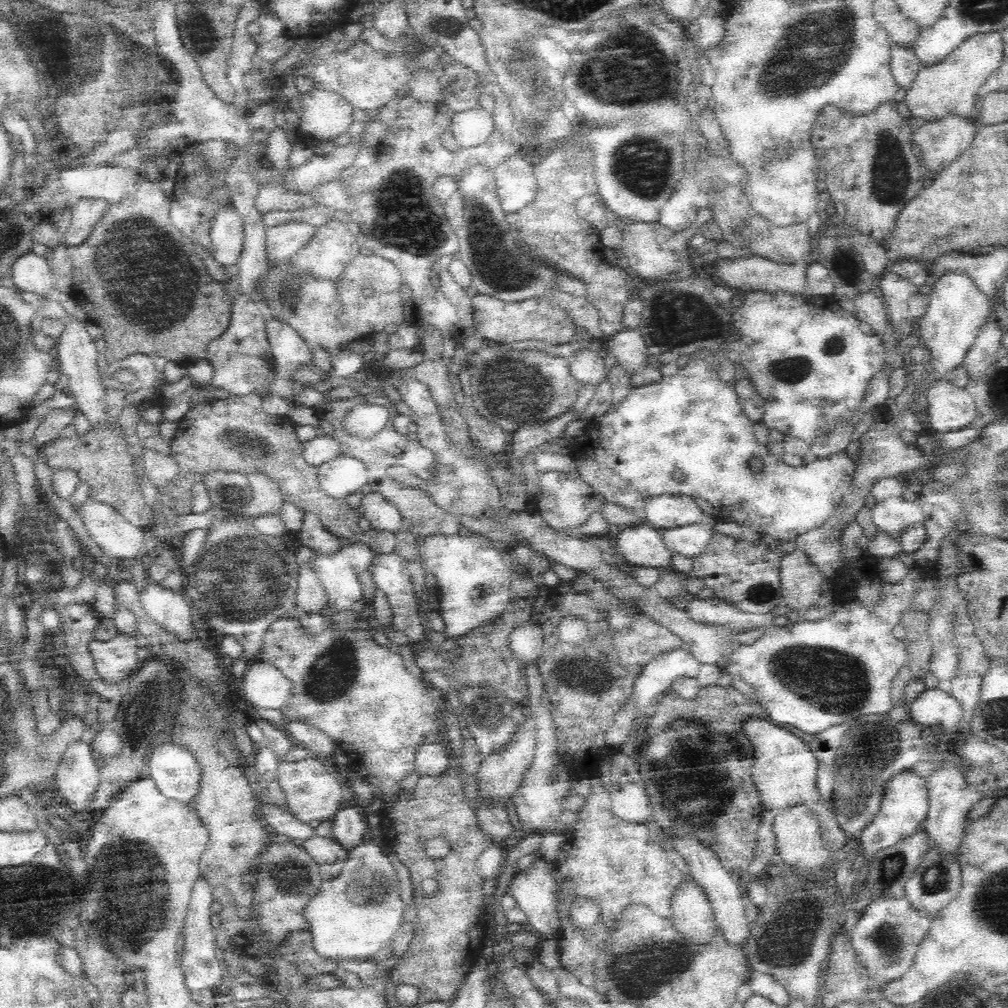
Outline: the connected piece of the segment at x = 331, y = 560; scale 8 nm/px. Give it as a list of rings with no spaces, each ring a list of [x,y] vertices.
[[[358,540],[356,544],[352,542],[344,542],[344,546],[334,552],[334,554],[328,554],[328,556],[320,556],[316,554],[312,548],[308,546],[300,546],[298,548],[298,564],[312,564],[312,568],[316,570],[320,582],[322,582],[322,588],[326,592],[326,610],[330,610],[330,616],[332,614],[338,614],[342,610],[350,610],[356,602],[360,602],[364,598],[364,592],[362,592],[362,584],[358,580],[358,574],[360,572],[370,572],[370,568],[374,566],[374,558],[378,558],[378,552],[374,552],[368,544],[364,544],[362,540]]]

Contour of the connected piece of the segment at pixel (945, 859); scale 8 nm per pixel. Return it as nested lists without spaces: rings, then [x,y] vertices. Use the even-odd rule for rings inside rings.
[[[934,846],[922,858],[922,864],[916,868],[914,876],[904,886],[904,896],[912,904],[914,910],[926,910],[930,918],[934,918],[942,908],[946,908],[962,890],[962,868],[958,858],[950,854],[942,854]]]

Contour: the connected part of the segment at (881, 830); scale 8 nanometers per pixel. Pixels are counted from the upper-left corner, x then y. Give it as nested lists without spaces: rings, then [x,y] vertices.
[[[904,770],[904,772],[896,774],[890,782],[886,782],[886,786],[884,786],[884,798],[882,798],[878,814],[858,834],[858,840],[864,846],[866,858],[874,860],[874,854],[878,854],[878,852],[882,852],[886,848],[892,848],[900,840],[906,840],[908,836],[912,836],[916,832],[916,828],[920,824],[924,824],[924,820],[928,816],[928,810],[930,810],[930,798],[928,798],[926,782],[928,782],[926,778],[918,776],[912,770]]]

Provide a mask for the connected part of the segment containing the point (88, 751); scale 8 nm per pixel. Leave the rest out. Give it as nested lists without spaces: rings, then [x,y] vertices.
[[[82,740],[72,742],[66,748],[66,754],[54,774],[54,782],[58,786],[60,796],[74,812],[90,810],[92,796],[100,782],[98,766],[92,756],[92,746]]]

